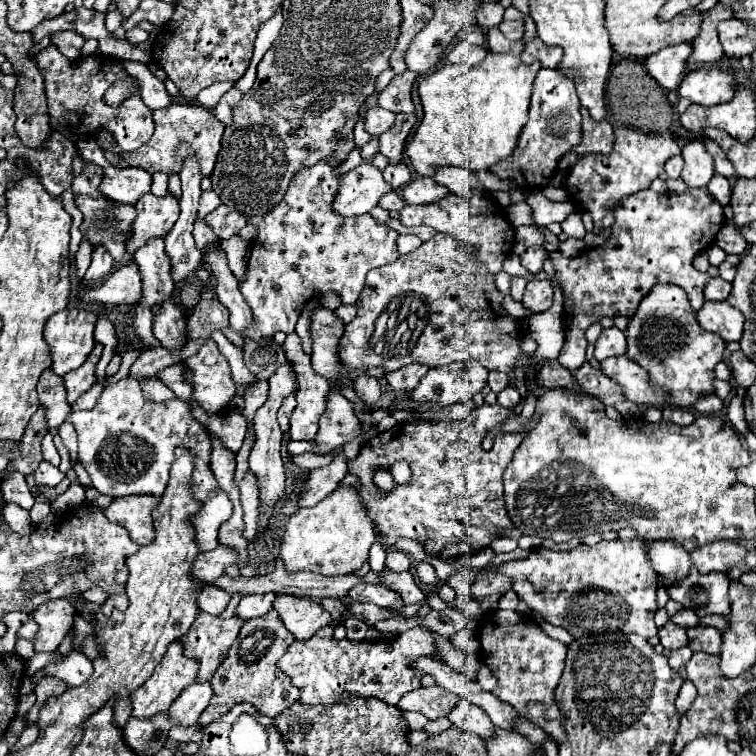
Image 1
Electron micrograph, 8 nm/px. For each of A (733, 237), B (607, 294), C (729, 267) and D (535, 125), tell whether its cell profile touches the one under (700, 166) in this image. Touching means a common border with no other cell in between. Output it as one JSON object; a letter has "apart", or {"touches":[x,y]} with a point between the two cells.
{"A":"apart","B":{"touches":[697,187]},"C":"apart","D":"apart"}

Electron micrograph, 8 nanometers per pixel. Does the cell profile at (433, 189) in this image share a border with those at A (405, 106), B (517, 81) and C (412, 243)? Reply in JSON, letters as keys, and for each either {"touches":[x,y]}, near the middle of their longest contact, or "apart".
{"A":"apart","B":{"touches":[426,175]},"C":"apart"}

